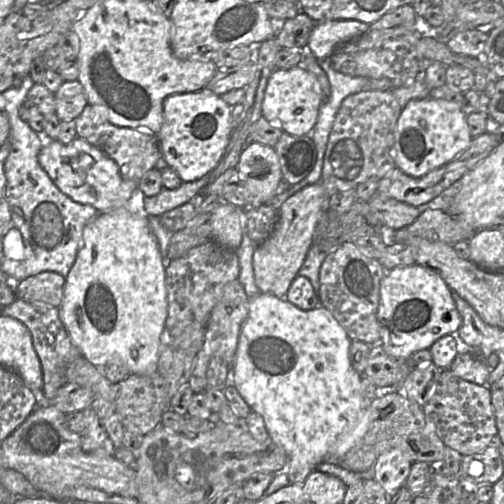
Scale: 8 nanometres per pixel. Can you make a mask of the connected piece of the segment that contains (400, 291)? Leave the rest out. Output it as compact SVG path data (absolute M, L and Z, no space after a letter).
M418 263L386 271L380 284L377 319L381 327L380 344L395 359L429 349L435 341L456 332L462 324L447 283L437 272Z

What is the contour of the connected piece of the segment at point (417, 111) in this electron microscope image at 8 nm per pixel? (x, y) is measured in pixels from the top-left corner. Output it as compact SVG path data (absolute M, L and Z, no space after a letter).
M443 99L410 100L399 116L395 130L395 164L404 173L421 177L466 151L473 140L462 107Z

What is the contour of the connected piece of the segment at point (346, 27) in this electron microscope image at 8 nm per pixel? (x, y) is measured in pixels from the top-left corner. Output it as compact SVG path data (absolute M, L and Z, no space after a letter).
M358 20L316 22L307 46L318 60L329 59L338 46L360 37L369 29L369 24Z

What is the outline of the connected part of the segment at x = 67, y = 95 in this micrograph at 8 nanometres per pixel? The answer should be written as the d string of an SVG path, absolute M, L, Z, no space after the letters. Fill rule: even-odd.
M78 80L64 81L55 95L55 114L61 121L75 120L88 104Z

